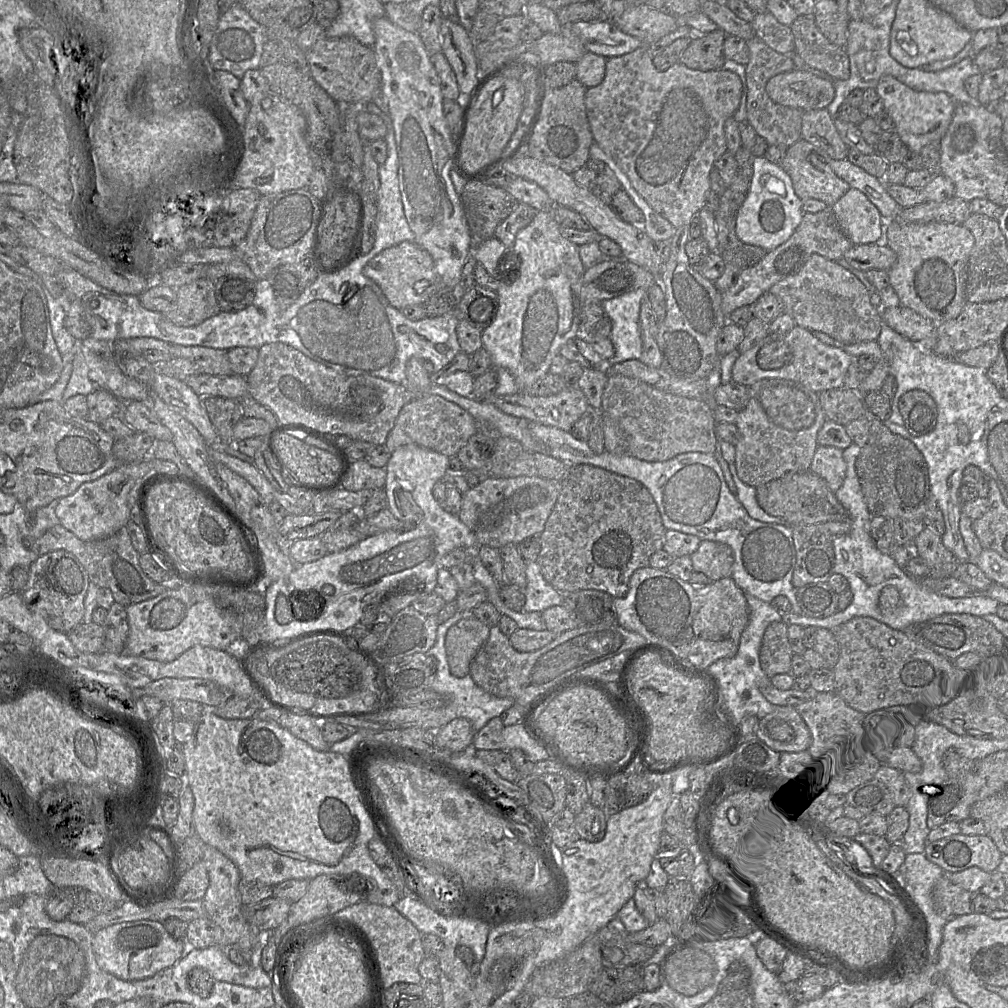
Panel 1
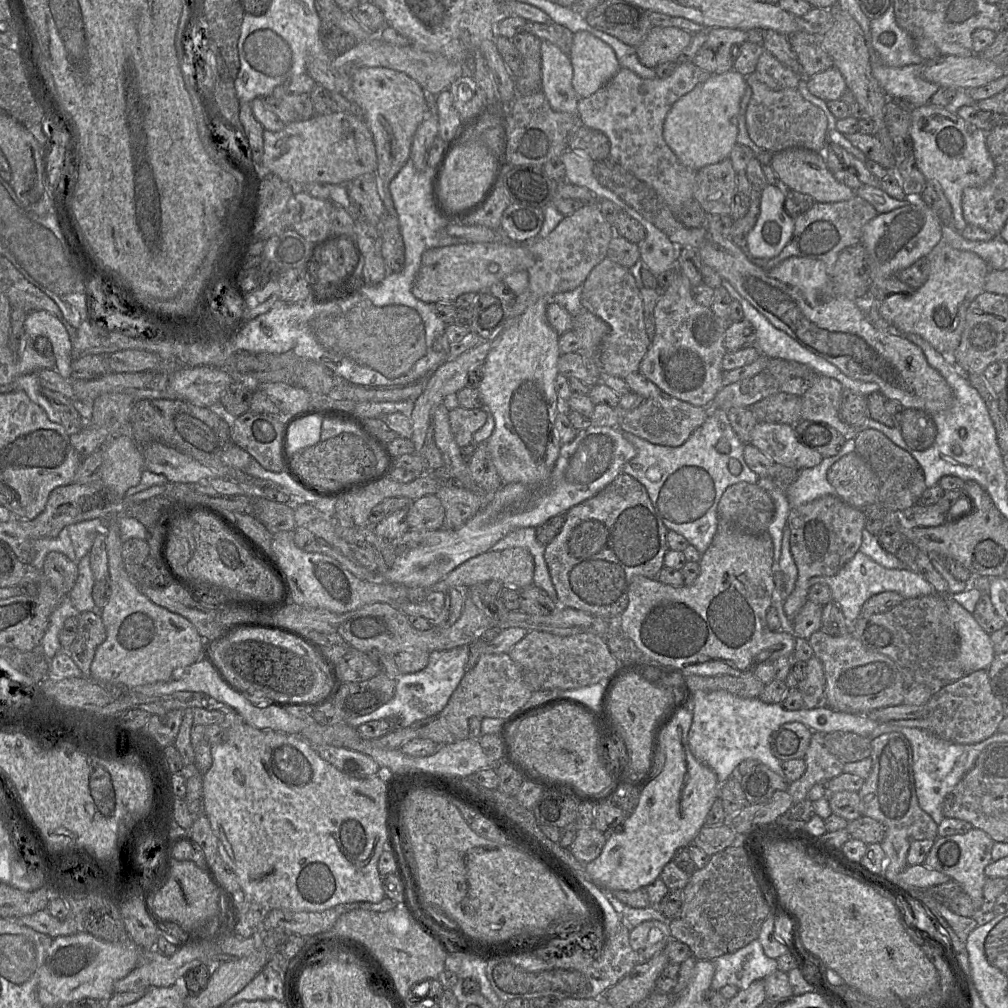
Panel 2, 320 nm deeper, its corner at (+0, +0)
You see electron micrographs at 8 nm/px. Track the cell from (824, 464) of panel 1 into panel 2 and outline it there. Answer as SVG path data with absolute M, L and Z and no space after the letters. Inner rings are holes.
M758 422L750 444L758 448L777 465L797 471L818 466L824 459L820 453L803 446L796 437L795 426Z

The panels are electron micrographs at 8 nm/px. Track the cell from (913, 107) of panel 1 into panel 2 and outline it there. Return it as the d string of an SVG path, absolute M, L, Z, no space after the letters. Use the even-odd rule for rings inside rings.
M925 104L912 108L910 135L918 169L926 180L935 180L941 185L952 208L954 229L963 231L967 225L962 210L963 190L985 184L993 176L996 167L987 148L987 133L971 126L957 113Z

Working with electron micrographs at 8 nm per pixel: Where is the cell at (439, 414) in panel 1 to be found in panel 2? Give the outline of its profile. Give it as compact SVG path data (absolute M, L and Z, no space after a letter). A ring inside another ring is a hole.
M461 406L450 410L448 416L451 432L459 447L470 445L474 434L487 419L484 409L465 409Z

